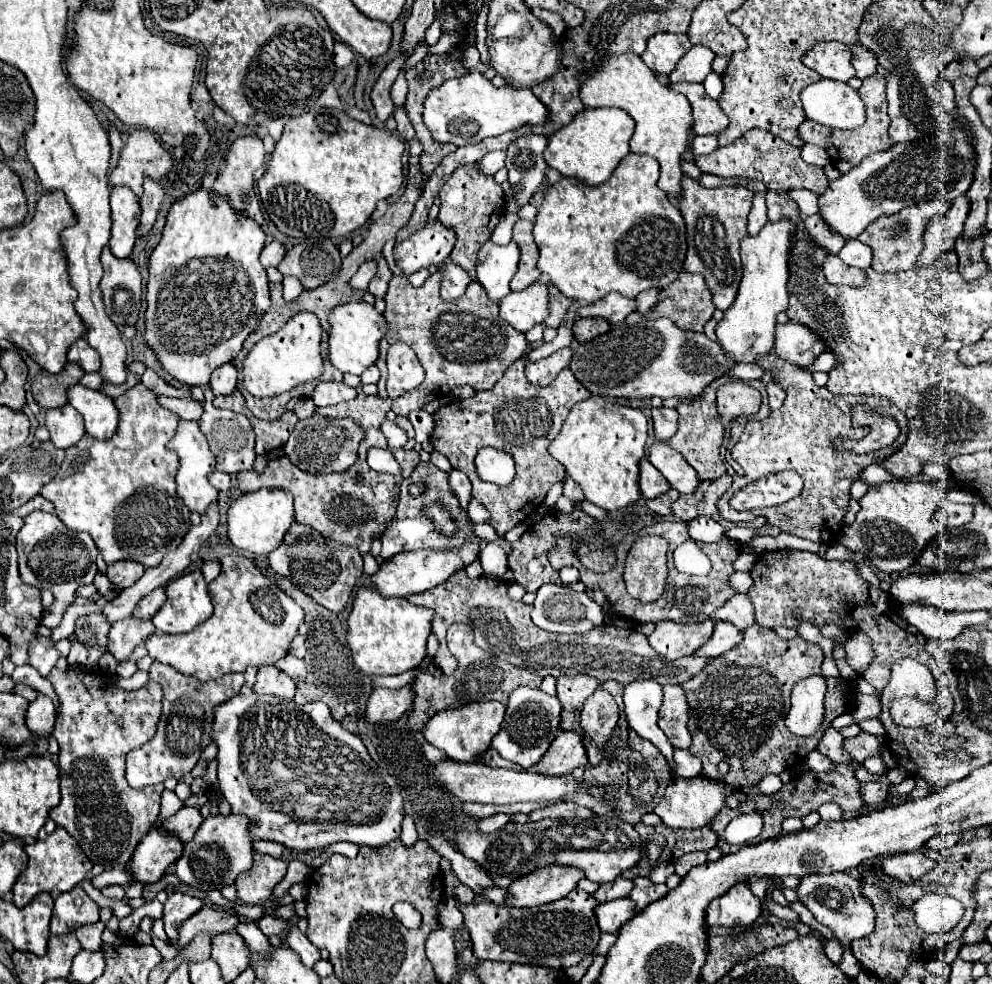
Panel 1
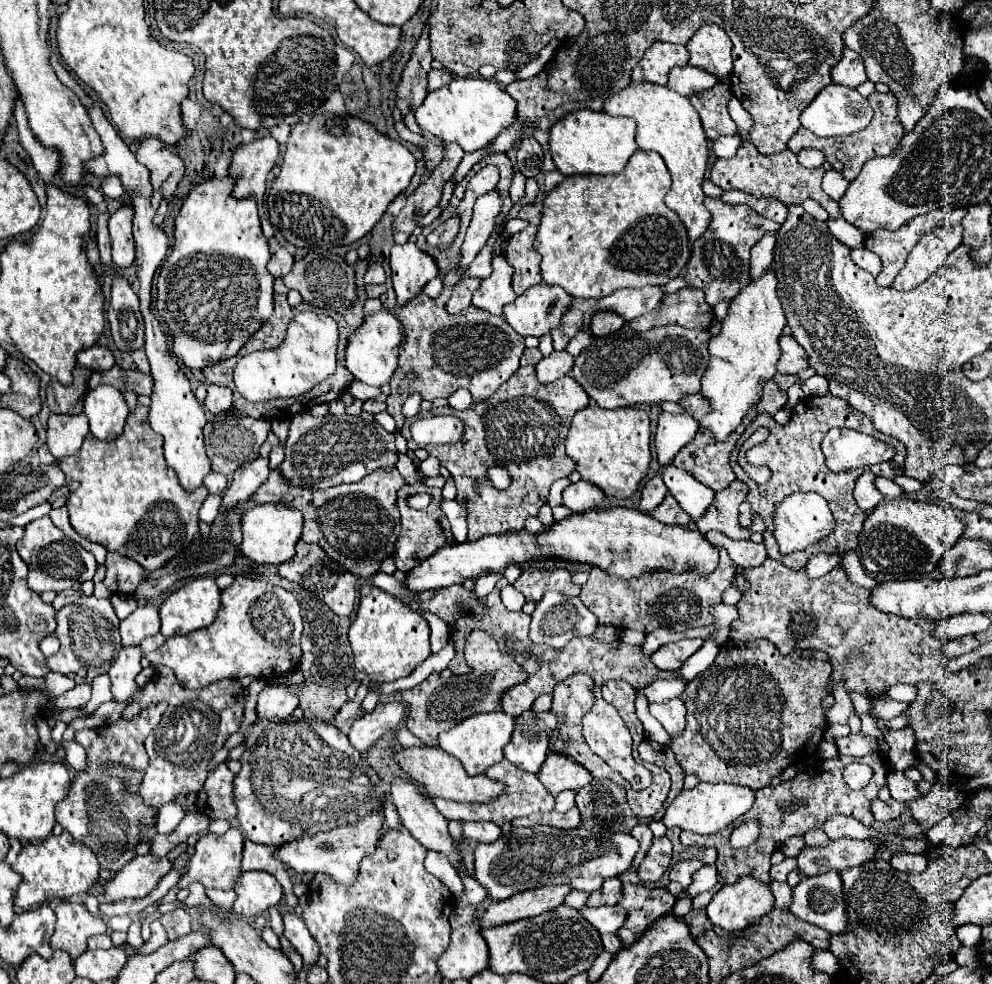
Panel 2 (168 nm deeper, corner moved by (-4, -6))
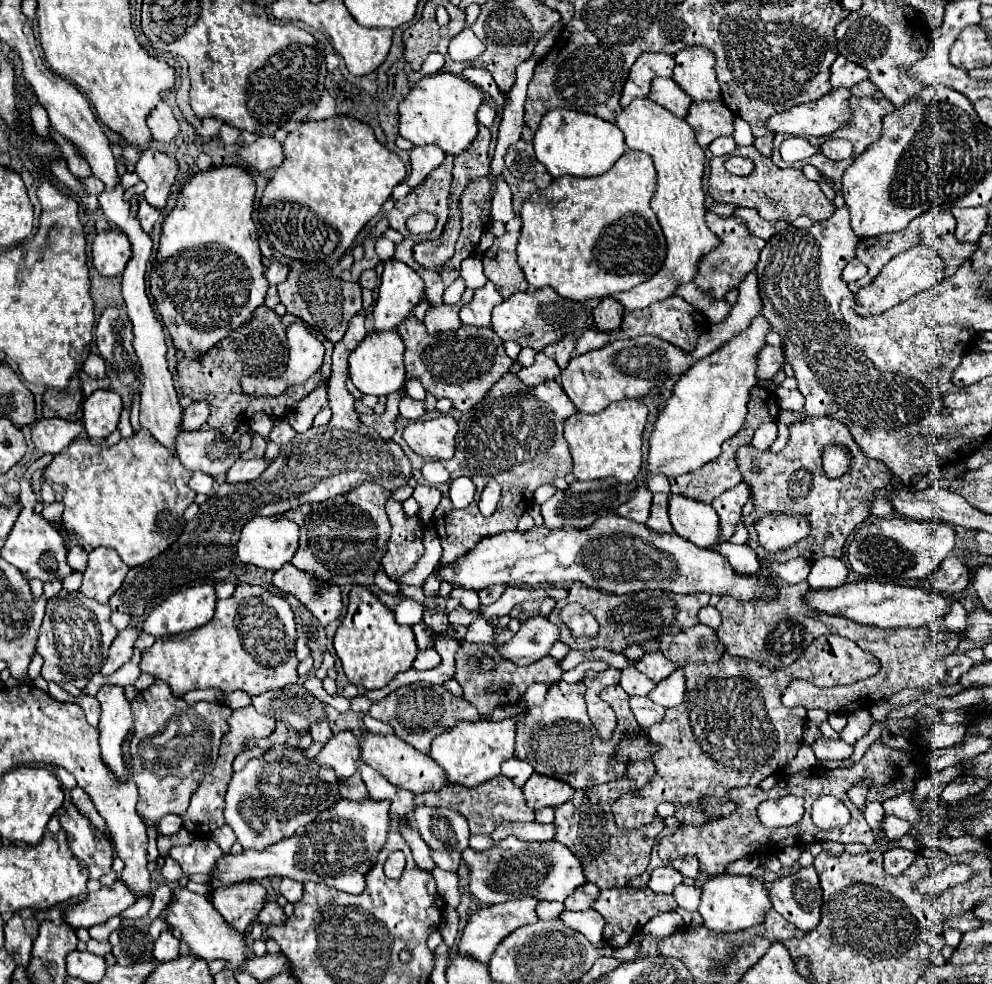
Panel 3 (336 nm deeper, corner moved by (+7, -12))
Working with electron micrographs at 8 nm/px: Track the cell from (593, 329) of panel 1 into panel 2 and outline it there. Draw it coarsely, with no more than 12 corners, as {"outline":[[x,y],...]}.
{"outline":[[599,310],[591,320],[595,336],[621,330],[625,320],[611,310]]}

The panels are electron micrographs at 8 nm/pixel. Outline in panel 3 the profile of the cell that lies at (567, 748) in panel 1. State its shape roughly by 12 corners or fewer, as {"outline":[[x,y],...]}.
{"outline":[[534,772],[522,790],[528,806],[564,804],[570,784]]}

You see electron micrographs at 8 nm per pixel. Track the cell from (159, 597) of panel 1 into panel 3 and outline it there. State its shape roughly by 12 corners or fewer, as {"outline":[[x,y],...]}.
{"outline":[[124,628],[114,638],[102,674],[110,676],[132,658],[138,628]]}

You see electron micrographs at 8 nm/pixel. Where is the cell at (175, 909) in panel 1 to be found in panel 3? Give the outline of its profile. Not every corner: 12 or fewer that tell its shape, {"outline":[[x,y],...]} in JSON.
{"outline":[[164,930],[154,942],[154,958],[168,962],[178,956],[178,938]]}

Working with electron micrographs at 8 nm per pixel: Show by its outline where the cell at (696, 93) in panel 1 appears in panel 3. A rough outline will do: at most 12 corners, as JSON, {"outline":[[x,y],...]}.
{"outline":[[722,100],[692,102],[686,122],[702,148],[730,136],[734,114]]}

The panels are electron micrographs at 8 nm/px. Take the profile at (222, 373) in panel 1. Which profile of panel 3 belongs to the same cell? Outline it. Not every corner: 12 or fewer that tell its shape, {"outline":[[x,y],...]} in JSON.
{"outline":[[206,400],[184,410],[182,428],[200,430],[210,416]]}

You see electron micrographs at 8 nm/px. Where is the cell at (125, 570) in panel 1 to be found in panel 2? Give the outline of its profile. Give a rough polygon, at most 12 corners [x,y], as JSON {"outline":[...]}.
{"outline":[[107,552],[103,584],[131,596],[145,574],[133,558]]}

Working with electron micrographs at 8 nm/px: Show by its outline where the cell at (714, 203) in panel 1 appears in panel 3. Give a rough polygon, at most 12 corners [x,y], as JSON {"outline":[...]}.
{"outline":[[706,212],[720,244],[700,258],[696,286],[722,300],[756,268],[766,240],[736,216]]}

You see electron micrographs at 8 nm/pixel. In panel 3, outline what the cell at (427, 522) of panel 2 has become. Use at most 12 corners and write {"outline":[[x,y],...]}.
{"outline":[[388,498],[392,534],[382,558],[400,580],[424,554],[424,522]]}

